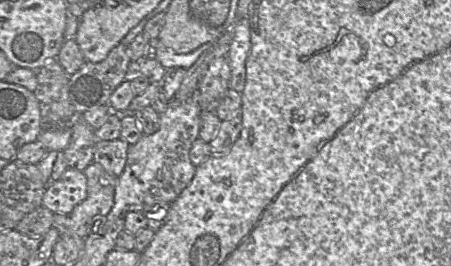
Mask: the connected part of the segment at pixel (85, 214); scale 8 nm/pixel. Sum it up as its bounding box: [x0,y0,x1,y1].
[60,162,118,238]

